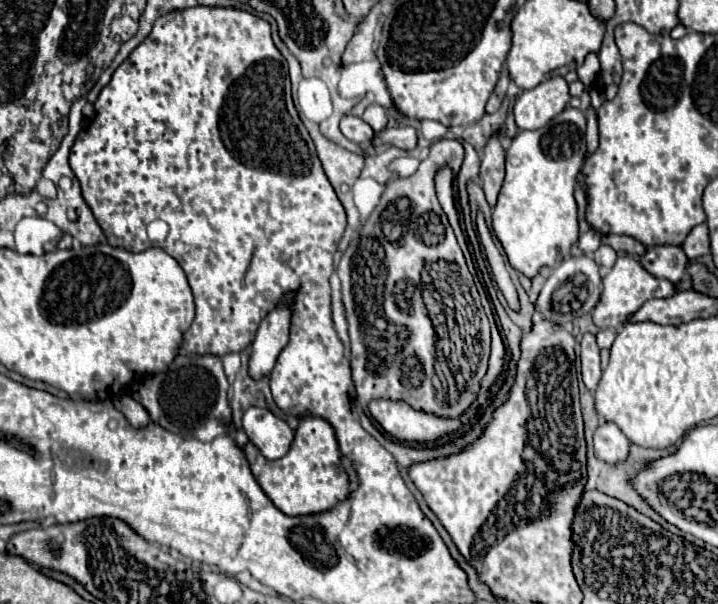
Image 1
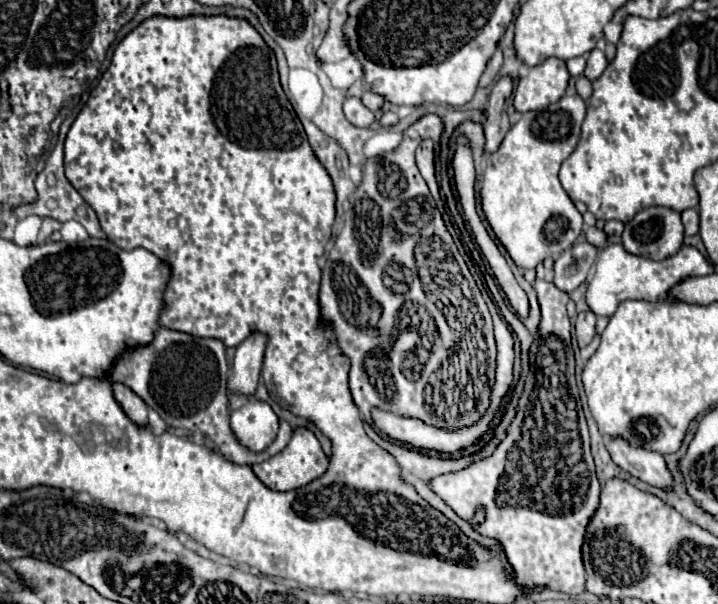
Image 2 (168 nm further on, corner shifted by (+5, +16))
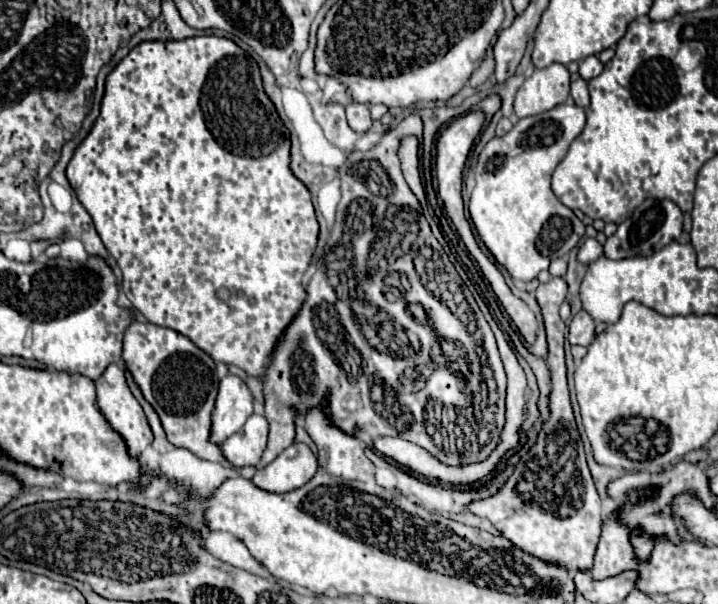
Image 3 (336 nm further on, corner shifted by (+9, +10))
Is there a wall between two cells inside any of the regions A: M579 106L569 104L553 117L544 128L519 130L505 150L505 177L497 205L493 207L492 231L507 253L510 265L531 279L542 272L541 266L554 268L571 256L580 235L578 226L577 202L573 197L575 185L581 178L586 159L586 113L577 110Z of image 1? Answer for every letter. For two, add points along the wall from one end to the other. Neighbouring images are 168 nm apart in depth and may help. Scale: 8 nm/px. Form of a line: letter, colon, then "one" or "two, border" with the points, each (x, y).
A: one

